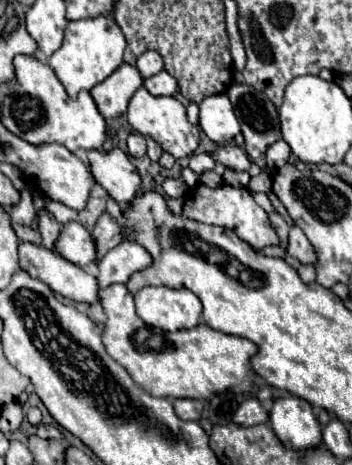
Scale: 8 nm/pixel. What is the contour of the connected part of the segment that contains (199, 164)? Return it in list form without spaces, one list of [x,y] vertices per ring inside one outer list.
[[[194,153],[194,155],[190,155],[188,167],[190,167],[196,175],[202,175],[202,173],[214,169],[214,159],[212,159],[208,153]]]

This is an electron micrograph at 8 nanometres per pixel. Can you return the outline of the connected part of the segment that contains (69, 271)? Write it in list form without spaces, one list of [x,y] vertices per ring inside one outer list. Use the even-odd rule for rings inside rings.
[[[22,241],[18,245],[18,257],[20,257],[20,269],[24,269],[28,275],[32,275],[34,279],[40,279],[42,283],[46,283],[54,293],[60,293],[68,299],[74,301],[82,301],[82,303],[94,303],[98,299],[98,283],[96,277],[86,273],[82,267],[76,267],[74,263],[66,261],[64,257],[56,255],[54,251],[48,251],[42,245],[36,243],[26,243]]]

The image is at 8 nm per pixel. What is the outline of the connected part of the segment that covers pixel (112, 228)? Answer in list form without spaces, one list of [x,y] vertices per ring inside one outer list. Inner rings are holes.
[[[104,213],[96,221],[92,237],[96,239],[96,259],[102,259],[112,247],[116,247],[122,241],[122,227]]]

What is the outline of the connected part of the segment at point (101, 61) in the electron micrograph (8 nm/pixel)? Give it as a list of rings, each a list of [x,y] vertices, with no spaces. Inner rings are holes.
[[[112,17],[70,21],[64,31],[62,47],[48,57],[48,65],[54,69],[66,93],[74,99],[82,89],[92,89],[96,83],[112,75],[124,63],[122,61],[124,49],[126,49],[124,35]]]

